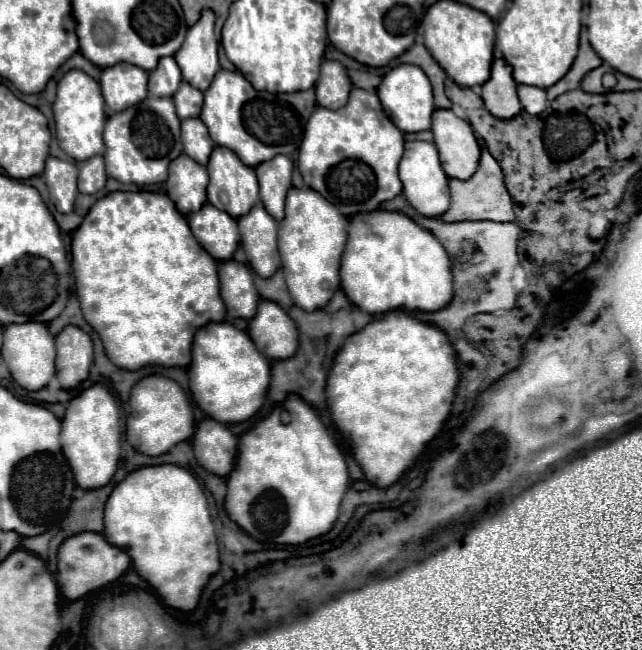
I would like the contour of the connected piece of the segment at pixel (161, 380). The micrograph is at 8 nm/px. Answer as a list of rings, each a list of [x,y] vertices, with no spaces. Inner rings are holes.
[[[146,376],[130,392],[130,414],[126,418],[126,438],[142,454],[160,456],[178,442],[190,440],[194,432],[194,414],[190,400],[178,382],[166,376]]]

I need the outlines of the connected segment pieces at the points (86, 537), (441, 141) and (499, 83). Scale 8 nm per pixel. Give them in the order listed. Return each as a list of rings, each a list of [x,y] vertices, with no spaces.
[[[80,532],[66,538],[58,548],[58,586],[64,598],[76,600],[108,582],[114,582],[130,568],[130,556],[122,550],[112,546],[102,534],[98,532]]]
[[[438,108],[432,114],[432,132],[444,172],[458,180],[470,178],[480,158],[480,146],[472,128],[452,110]]]
[[[496,58],[490,78],[482,84],[482,100],[496,118],[518,116],[522,106],[516,94],[516,82],[512,78],[512,66],[504,58]]]

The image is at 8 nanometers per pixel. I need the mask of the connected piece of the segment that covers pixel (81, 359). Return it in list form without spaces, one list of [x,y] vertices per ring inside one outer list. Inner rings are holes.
[[[66,326],[56,336],[56,376],[60,386],[70,390],[86,380],[94,352],[92,338],[78,326]]]

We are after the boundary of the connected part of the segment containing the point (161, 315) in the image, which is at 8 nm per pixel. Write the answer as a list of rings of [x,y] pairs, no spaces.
[[[110,192],[104,198],[100,198],[90,212],[84,216],[82,224],[78,226],[78,230],[74,230],[72,234],[72,270],[76,276],[76,292],[78,292],[78,300],[82,306],[82,314],[86,318],[86,322],[100,334],[104,350],[108,354],[108,358],[112,360],[112,364],[116,364],[118,368],[124,370],[138,370],[146,364],[160,364],[160,366],[188,366],[190,364],[190,346],[192,346],[192,338],[196,328],[208,324],[208,322],[222,322],[226,318],[224,312],[224,302],[220,298],[220,282],[218,282],[218,262],[212,260],[212,256],[208,256],[208,252],[204,252],[204,248],[200,248],[200,244],[196,242],[196,238],[192,236],[188,222],[184,218],[184,214],[180,214],[176,210],[176,206],[172,204],[172,200],[168,200],[166,194],[162,192]]]

